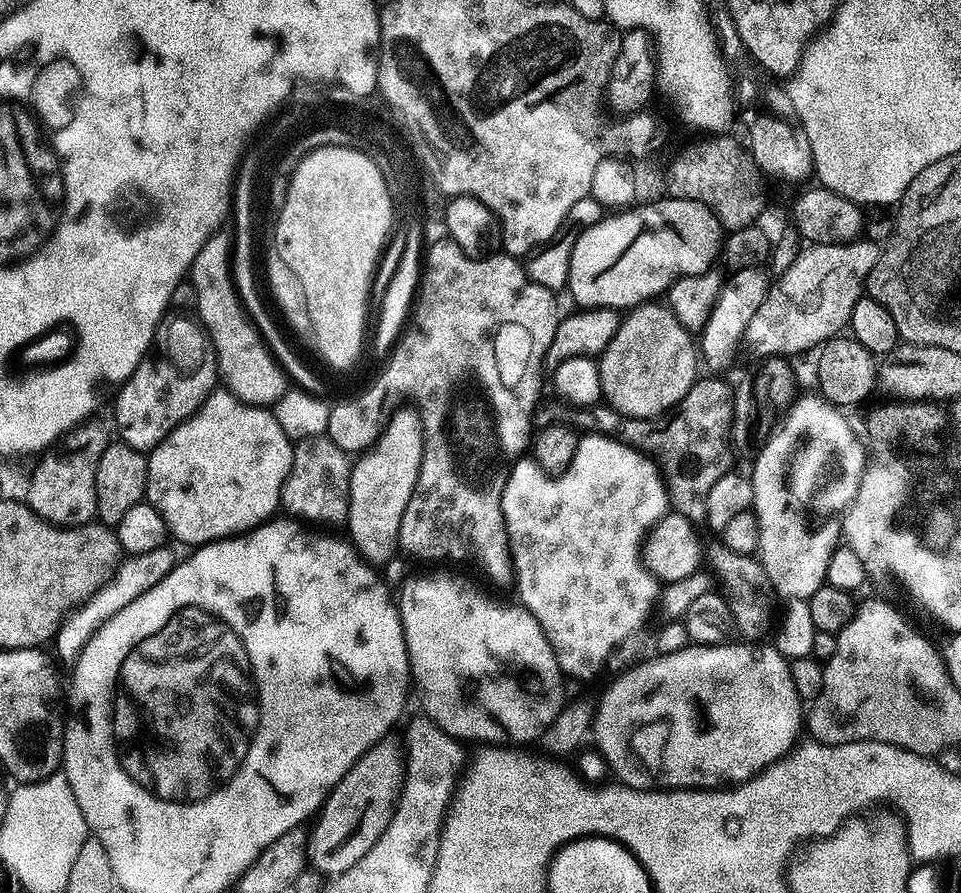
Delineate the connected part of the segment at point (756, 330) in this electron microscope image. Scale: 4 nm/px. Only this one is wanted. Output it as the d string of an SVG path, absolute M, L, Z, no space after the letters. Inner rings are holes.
M857 238L851 240L849 244L808 244L804 249L797 254L796 257L791 257L790 263L786 271L779 273L780 280L769 287L766 298L762 302L762 306L758 306L758 314L754 314L754 318L750 318L750 326L746 337L747 343L752 343L754 347L761 348L764 351L765 357L781 357L786 352L804 352L807 348L815 349L817 346L824 343L825 340L831 340L832 337L847 325L850 314L854 310L854 302L858 302L862 295L862 282L867 281L870 270L874 270L874 266L878 262L882 248L878 243L875 244L872 240L864 240L865 238Z

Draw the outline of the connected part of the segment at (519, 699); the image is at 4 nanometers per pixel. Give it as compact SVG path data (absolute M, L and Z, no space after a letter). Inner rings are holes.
M428 572L424 580L412 581L408 578L399 585L398 607L402 618L402 630L406 638L406 650L408 651L408 665L412 671L411 683L414 685L414 692L420 695L420 704L423 715L429 716L443 732L450 734L454 739L461 742L477 740L480 746L520 746L516 744L532 744L541 739L544 732L548 730L560 712L566 705L564 698L564 683L566 677L564 671L558 666L558 658L542 630L538 626L538 618L530 614L527 608L519 603L503 604L492 596L487 596L474 581L460 572Z

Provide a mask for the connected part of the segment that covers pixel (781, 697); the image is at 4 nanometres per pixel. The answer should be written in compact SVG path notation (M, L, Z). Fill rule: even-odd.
M729 642L727 644L692 644L674 654L653 655L653 660L644 660L641 664L624 672L600 696L600 705L594 708L594 723L591 735L595 738L595 751L608 763L609 773L627 788L637 788L643 792L653 790L723 790L729 786L744 784L753 780L764 768L771 767L777 760L787 756L797 747L796 735L802 732L802 721L806 708L800 699L798 690L794 690L794 678L790 678L790 663L771 643L762 642Z

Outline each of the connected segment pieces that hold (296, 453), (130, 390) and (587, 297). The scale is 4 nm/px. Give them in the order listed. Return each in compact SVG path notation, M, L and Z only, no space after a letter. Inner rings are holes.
M326 434L306 436L295 441L290 474L286 474L286 482L280 495L283 511L286 510L288 512L285 513L291 517L301 518L306 522L318 520L322 526L343 525L348 519L352 466L349 453L340 449Z
M169 315L161 320L156 327L156 333L148 352L138 362L134 374L120 385L115 393L116 400L116 432L121 441L134 450L149 453L159 446L176 427L194 415L200 409L200 403L207 398L218 384L218 369L216 366L216 351L207 332L195 319L187 320L187 315Z
M663 198L649 204L629 206L615 214L605 215L594 226L577 235L570 254L570 274L567 295L577 300L584 310L615 308L631 310L638 304L651 301L667 293L669 286L679 276L702 273L717 263L722 252L722 229L716 215L700 202L682 198Z

